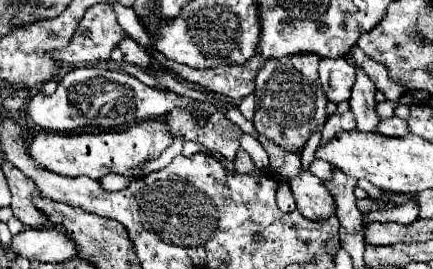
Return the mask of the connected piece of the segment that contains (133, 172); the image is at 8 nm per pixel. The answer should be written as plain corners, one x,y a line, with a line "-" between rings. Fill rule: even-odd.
160,119
142,121
136,127
128,127
126,131
106,131
106,133
78,133
78,135
62,135
62,133
38,133
30,143
28,151
32,159
36,159
42,167
66,177
88,175
90,179
102,179
108,173
118,173
128,179
138,179
148,161
158,159
164,149
172,145
172,133
168,125

